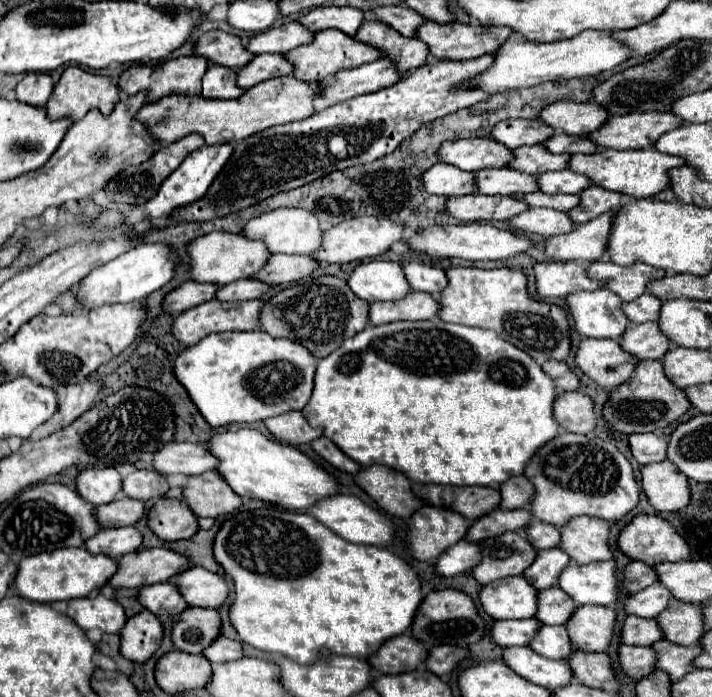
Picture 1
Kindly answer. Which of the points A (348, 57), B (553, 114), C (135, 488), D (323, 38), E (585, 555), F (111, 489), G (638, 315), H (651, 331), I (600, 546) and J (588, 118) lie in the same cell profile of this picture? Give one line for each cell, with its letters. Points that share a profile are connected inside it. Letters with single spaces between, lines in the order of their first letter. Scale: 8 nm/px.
A D
B J
C
E I
F
G
H

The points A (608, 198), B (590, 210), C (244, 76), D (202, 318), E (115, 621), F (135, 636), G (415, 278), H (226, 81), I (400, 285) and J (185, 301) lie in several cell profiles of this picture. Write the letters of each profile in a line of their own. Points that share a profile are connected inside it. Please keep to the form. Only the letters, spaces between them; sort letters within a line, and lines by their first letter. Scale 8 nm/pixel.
A B
C
D
E
F
G
H
I
J

